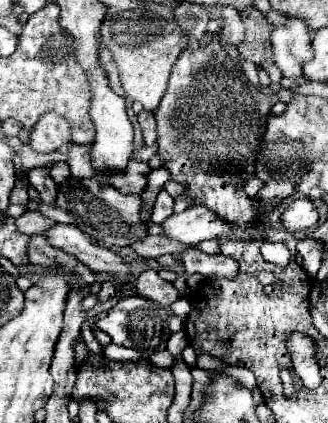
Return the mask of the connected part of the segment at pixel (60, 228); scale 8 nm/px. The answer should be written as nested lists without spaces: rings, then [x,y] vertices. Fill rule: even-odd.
[[[57,223],[57,225],[49,227],[43,235],[49,241],[49,245],[75,255],[91,271],[113,273],[117,285],[129,283],[129,279],[127,279],[129,267],[121,261],[121,257],[117,257],[115,253],[111,253],[109,249],[105,249],[101,245],[91,243],[91,239],[85,237],[85,233],[79,227]]]

